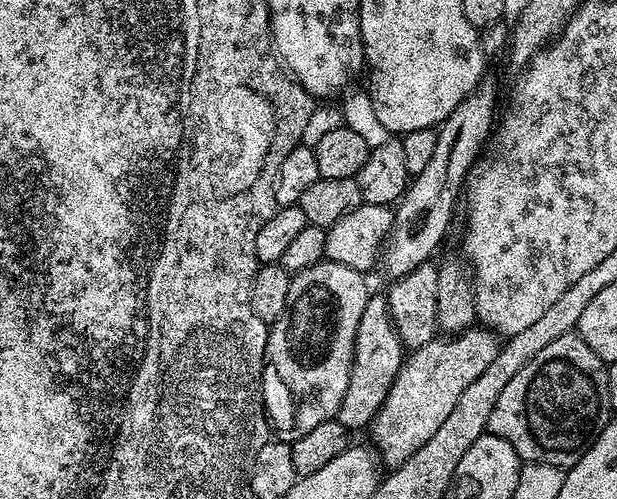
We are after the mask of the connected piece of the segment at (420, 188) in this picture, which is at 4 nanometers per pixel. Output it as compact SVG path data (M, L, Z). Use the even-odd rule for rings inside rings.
M490 79L482 80L459 107L437 129L435 139L435 155L431 155L431 163L423 167L410 180L405 194L395 206L393 214L393 229L389 239L383 246L379 258L380 264L390 273L390 278L396 279L407 275L420 265L426 264L429 257L441 245L449 224L453 221L453 208L457 205L457 192L462 192L467 178L478 162L485 139L495 125L493 115L497 109L497 85Z

